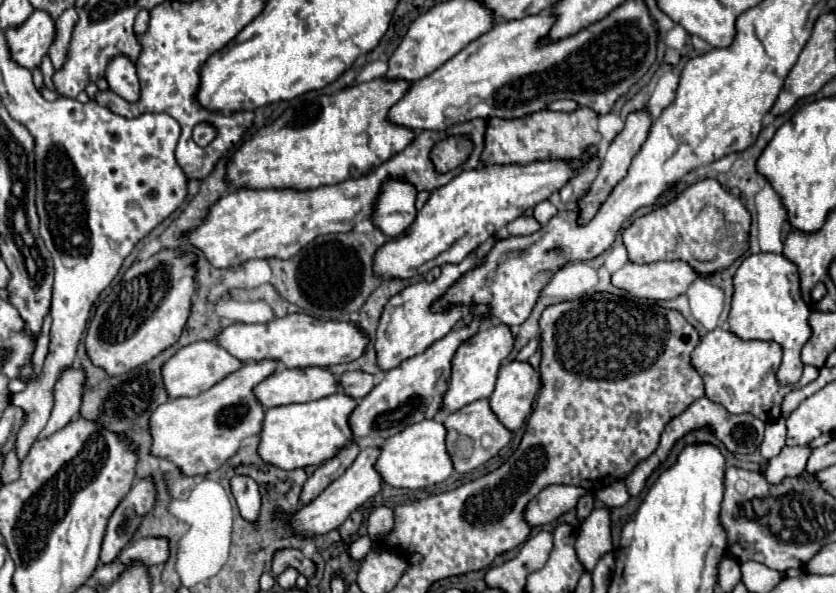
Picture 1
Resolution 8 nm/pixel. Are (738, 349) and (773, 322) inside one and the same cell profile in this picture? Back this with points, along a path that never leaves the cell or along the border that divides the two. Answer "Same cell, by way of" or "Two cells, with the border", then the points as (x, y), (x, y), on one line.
Two cells, with the border (727, 327), (732, 334), (735, 334), (742, 340), (774, 341), (780, 344), (784, 353), (782, 354), (782, 361), (778, 369)

